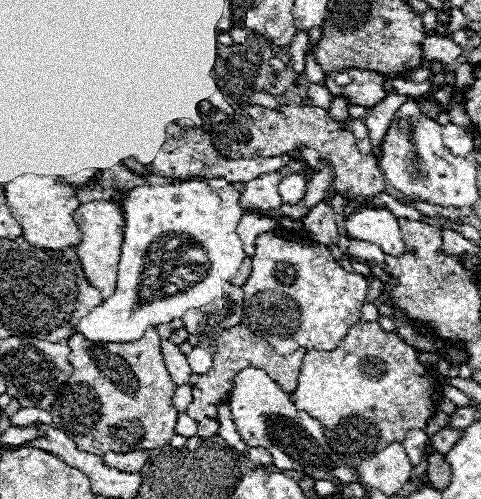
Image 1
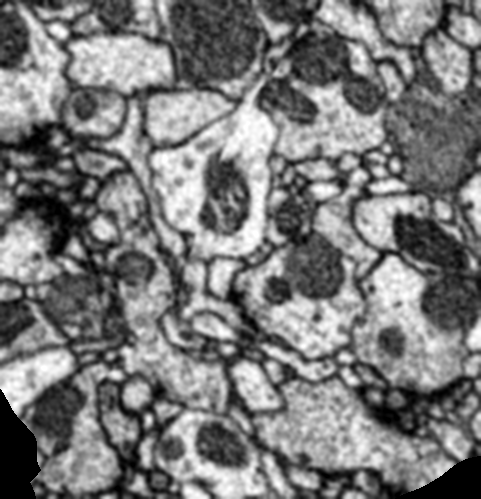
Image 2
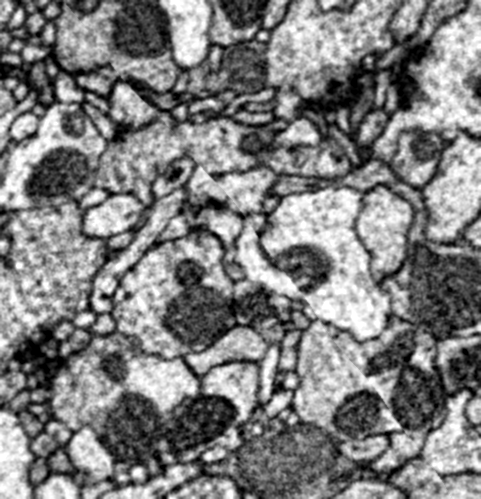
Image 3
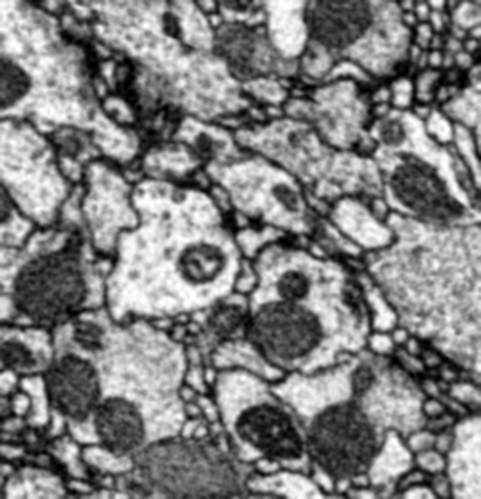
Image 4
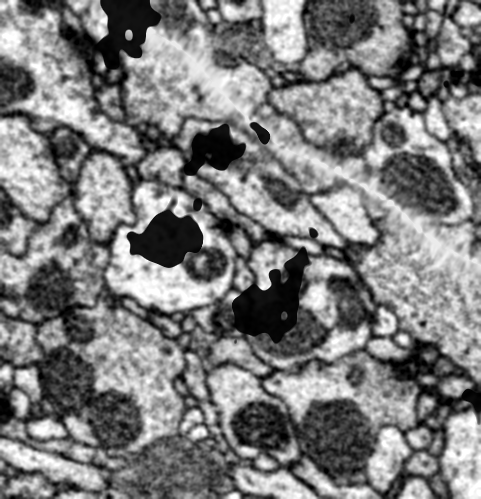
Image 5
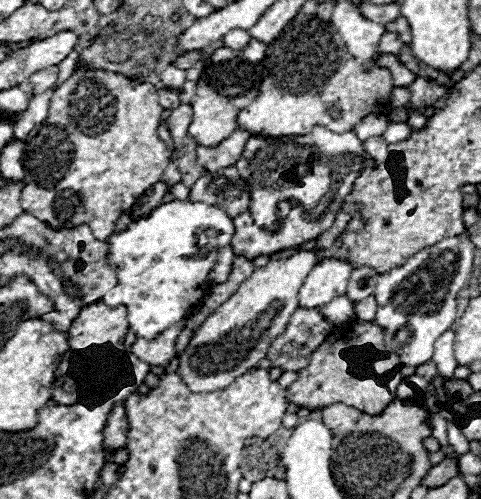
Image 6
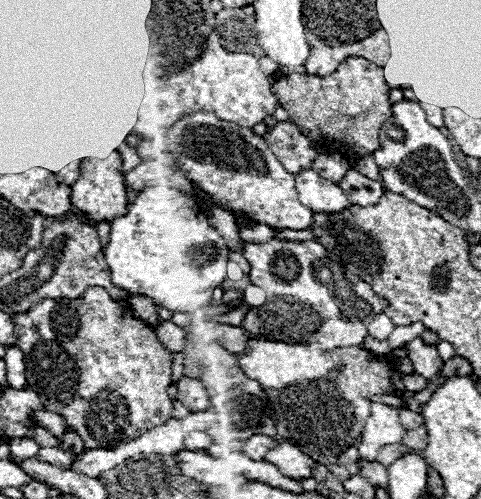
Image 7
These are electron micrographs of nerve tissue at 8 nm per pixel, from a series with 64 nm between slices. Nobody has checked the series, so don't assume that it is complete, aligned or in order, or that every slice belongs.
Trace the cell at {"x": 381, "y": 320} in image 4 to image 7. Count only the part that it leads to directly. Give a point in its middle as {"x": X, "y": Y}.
{"x": 382, "y": 326}

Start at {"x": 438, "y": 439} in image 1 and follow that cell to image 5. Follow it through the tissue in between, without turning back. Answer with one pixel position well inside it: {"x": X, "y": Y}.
{"x": 422, "y": 464}

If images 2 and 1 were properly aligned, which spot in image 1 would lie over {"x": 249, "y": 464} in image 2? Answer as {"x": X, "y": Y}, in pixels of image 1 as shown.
{"x": 441, "y": 194}

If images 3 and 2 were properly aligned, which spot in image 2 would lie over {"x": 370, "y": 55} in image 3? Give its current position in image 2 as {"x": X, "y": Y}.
{"x": 14, "y": 184}

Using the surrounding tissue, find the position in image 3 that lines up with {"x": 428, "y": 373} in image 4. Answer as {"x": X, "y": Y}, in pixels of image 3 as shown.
{"x": 52, "y": 359}

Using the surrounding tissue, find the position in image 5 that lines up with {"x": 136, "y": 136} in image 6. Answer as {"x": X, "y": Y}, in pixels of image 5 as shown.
{"x": 152, "y": 380}

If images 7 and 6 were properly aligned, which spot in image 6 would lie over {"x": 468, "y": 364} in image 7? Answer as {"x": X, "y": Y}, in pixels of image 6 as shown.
{"x": 456, "y": 91}

